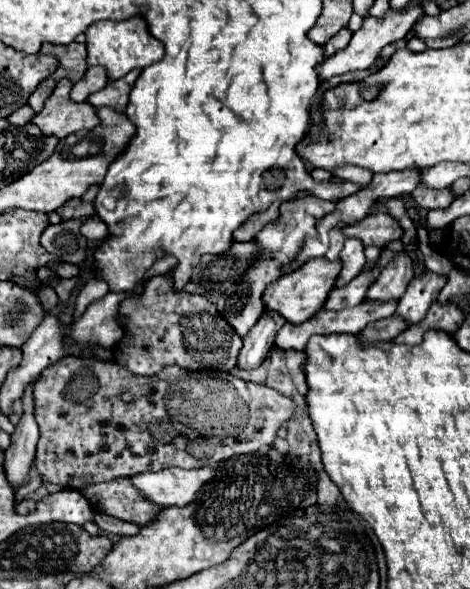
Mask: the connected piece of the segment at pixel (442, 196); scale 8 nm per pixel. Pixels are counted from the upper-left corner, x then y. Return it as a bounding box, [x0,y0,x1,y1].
[410,185,454,211]

